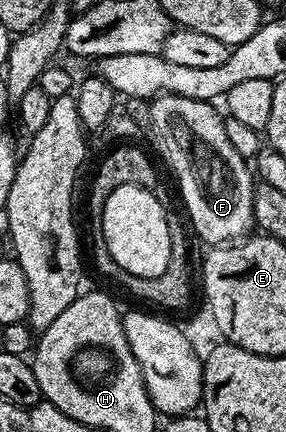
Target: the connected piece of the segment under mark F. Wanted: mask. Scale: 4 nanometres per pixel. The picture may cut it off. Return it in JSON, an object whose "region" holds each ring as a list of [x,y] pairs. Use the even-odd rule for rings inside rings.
{"region":[[[169,93],[151,98],[149,105],[160,153],[180,184],[180,197],[197,235],[212,247],[247,238],[254,229],[254,173],[249,162],[226,139],[221,114],[216,114],[217,106]]]}

